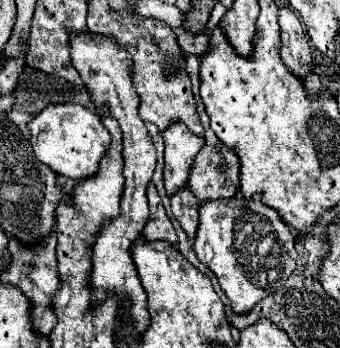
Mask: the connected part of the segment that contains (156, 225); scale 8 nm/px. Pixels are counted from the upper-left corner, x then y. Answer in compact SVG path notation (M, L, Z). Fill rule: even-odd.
M149 184L147 188L147 198L149 198L149 208L151 208L151 216L149 216L149 222L143 230L143 238L153 242L153 240L165 240L169 246L175 246L177 244L177 234L171 226L171 220L167 218L165 214L165 208L161 204L161 198L155 190L153 184Z

